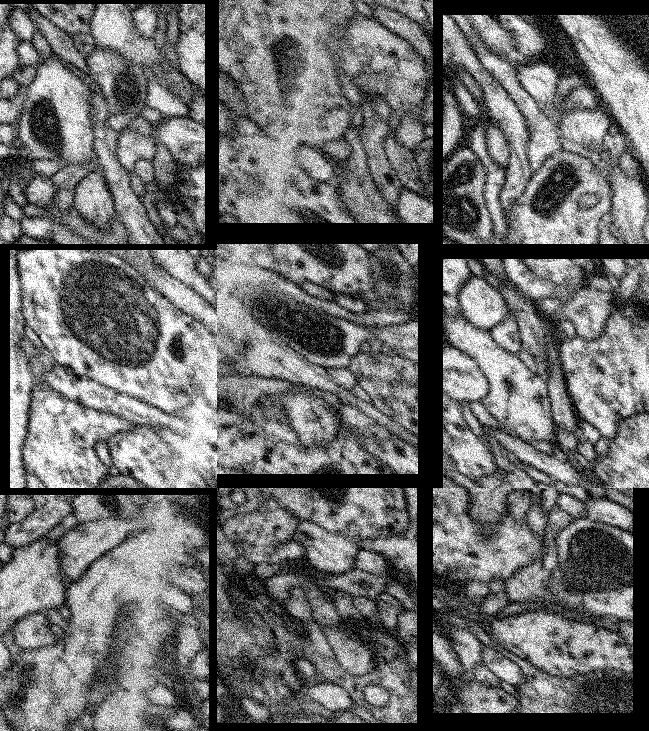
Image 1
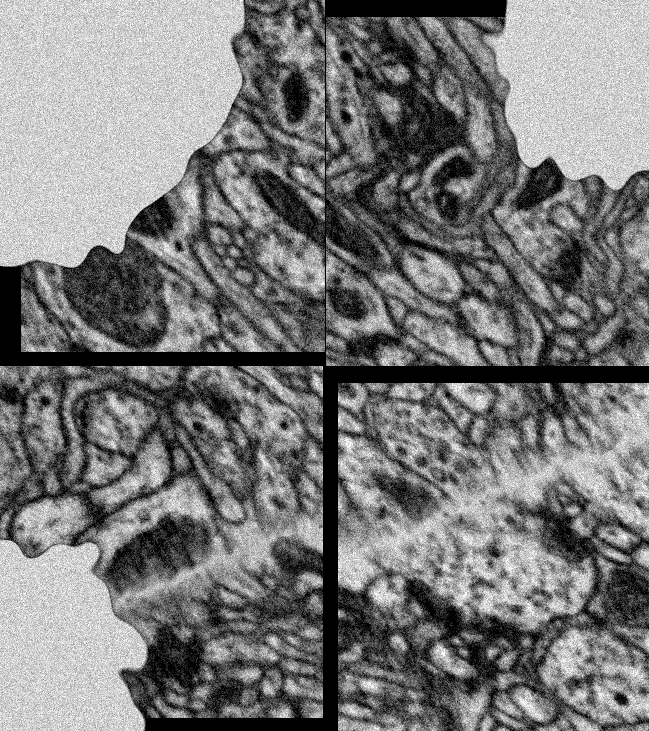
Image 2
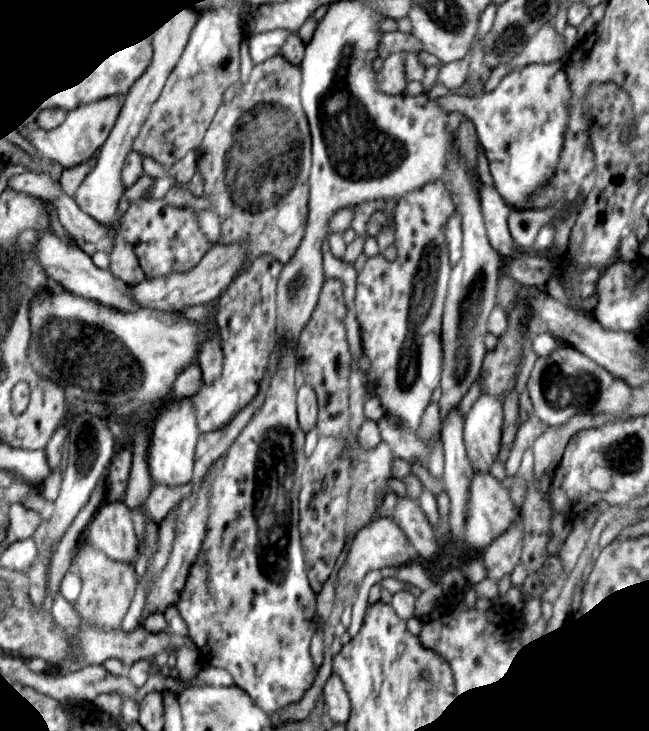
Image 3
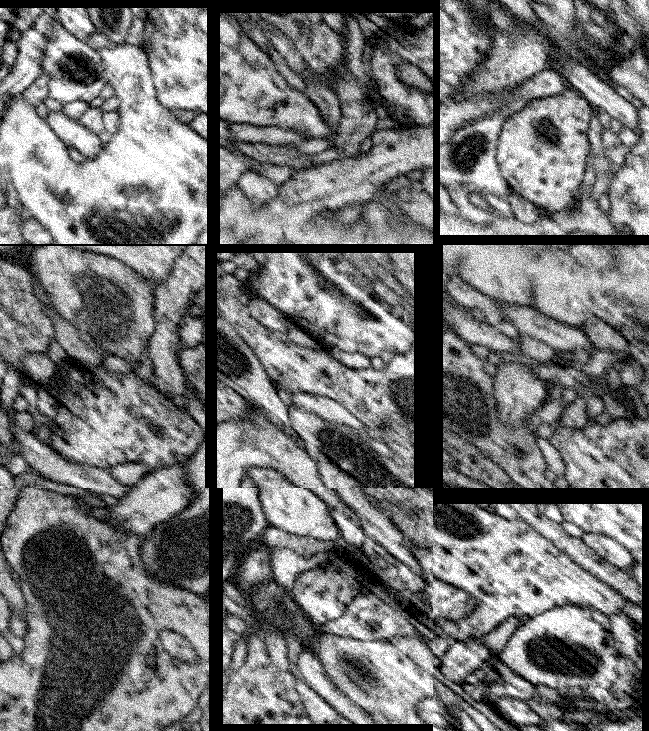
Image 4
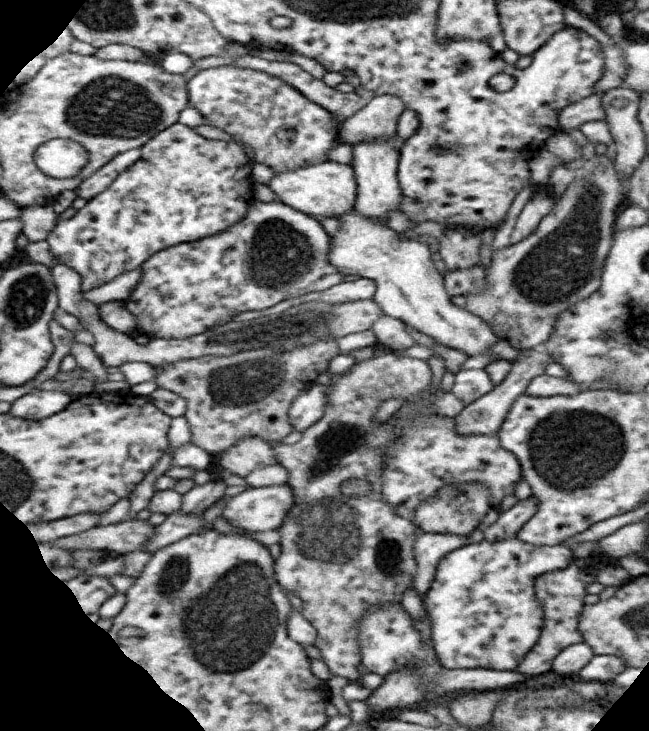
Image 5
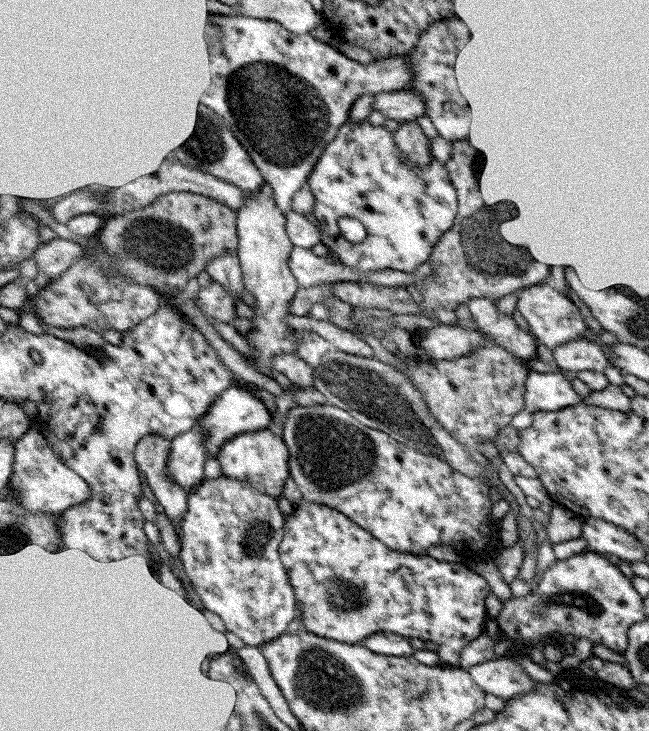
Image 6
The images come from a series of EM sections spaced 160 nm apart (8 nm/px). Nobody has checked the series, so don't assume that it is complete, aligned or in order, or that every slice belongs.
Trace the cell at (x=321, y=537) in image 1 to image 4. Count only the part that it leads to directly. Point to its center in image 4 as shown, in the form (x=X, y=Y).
(x=290, y=506)

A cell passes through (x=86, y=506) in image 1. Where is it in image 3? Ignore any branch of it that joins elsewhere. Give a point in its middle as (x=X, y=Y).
(x=123, y=261)

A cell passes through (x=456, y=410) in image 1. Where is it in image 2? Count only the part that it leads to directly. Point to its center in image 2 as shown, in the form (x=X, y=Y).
(x=424, y=438)

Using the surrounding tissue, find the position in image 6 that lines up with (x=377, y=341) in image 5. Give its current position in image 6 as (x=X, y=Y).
(x=331, y=331)

